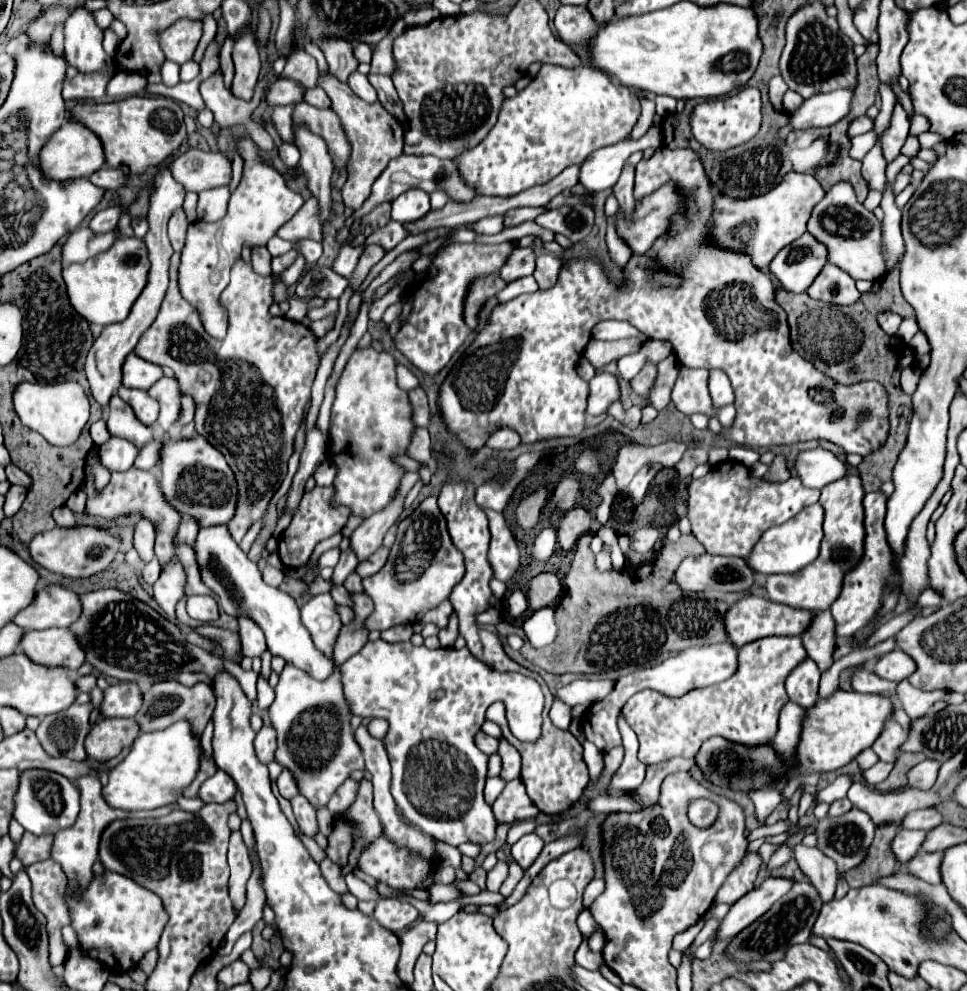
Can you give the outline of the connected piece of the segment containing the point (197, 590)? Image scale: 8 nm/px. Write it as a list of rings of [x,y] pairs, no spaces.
[[[132,468],[132,470],[126,470],[126,472],[112,472],[112,478],[108,482],[108,486],[96,494],[92,488],[86,490],[88,494],[88,502],[86,502],[86,508],[90,514],[94,516],[100,516],[104,520],[118,520],[118,518],[124,518],[124,516],[132,516],[132,514],[138,514],[146,520],[150,520],[156,528],[156,558],[160,562],[160,566],[166,566],[172,558],[178,558],[180,564],[184,564],[184,570],[186,570],[186,584],[184,584],[184,598],[178,602],[176,606],[176,616],[178,616],[178,622],[180,624],[196,624],[196,620],[192,620],[188,614],[186,614],[186,598],[192,596],[192,594],[210,594],[210,590],[204,586],[204,582],[200,580],[200,572],[198,572],[198,566],[196,566],[196,560],[194,560],[194,552],[188,544],[174,544],[174,536],[176,536],[176,526],[180,524],[182,516],[172,510],[164,498],[160,498],[160,492],[158,492],[158,484],[156,484],[156,476],[150,474],[150,472],[144,472],[144,470],[138,470],[138,468]]]

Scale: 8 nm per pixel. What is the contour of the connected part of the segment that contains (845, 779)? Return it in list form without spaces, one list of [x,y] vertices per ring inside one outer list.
[[[840,774],[832,784],[828,784],[824,790],[820,790],[820,792],[816,794],[816,802],[832,804],[834,800],[846,798],[846,792],[848,792],[850,786],[852,786],[852,778],[850,778],[848,774]]]

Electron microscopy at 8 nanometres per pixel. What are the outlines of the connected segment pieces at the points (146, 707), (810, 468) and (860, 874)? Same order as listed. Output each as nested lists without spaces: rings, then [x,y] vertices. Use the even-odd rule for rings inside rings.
[[[164,680],[160,684],[152,684],[146,692],[144,692],[144,704],[140,708],[140,712],[136,712],[134,720],[140,726],[142,732],[154,732],[154,730],[164,730],[170,724],[178,722],[178,720],[188,720],[192,724],[192,734],[196,738],[202,736],[202,730],[206,726],[206,722],[212,718],[216,706],[216,696],[212,692],[212,688],[204,682],[194,684],[192,688],[182,686],[178,680]]]
[[[812,448],[800,452],[792,468],[796,470],[804,486],[816,490],[822,490],[826,484],[846,476],[846,464],[824,448]]]
[[[893,824],[876,827],[875,838],[872,842],[872,848],[868,848],[866,862],[840,874],[840,878],[844,878],[850,888],[874,884],[874,880],[878,880],[882,876],[890,876],[894,872],[896,862],[894,862],[888,846],[890,846],[896,830],[898,828]]]

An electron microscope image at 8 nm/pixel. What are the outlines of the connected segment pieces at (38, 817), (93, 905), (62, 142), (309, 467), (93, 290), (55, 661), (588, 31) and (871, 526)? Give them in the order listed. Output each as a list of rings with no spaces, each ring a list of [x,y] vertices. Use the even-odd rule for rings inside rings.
[[[26,770],[20,776],[20,786],[14,796],[14,802],[16,802],[14,818],[24,826],[24,830],[36,836],[56,834],[58,830],[70,828],[76,822],[80,810],[78,788],[68,778],[46,770]]]
[[[112,870],[94,874],[84,892],[76,892],[74,896],[70,894],[70,888],[66,888],[64,902],[70,908],[70,926],[76,932],[80,950],[90,958],[100,960],[100,964],[112,972],[122,972],[122,968],[126,972],[138,966],[142,956],[158,946],[162,928],[168,920],[162,900],[154,892]]]
[[[66,122],[62,124],[52,136],[50,142],[40,152],[40,172],[48,176],[50,180],[72,180],[72,178],[88,178],[96,170],[104,166],[104,150],[102,142],[94,132],[90,132],[86,126],[78,122]]]
[[[314,424],[314,428],[306,434],[304,450],[302,450],[302,456],[300,456],[300,466],[298,466],[298,472],[294,474],[290,496],[288,496],[288,502],[286,502],[288,510],[298,508],[298,502],[304,494],[306,480],[312,476],[316,466],[326,460],[326,456],[328,456],[328,436],[322,434],[320,428]]]
[[[118,238],[110,250],[82,264],[66,266],[62,270],[62,276],[72,308],[76,308],[76,312],[80,312],[80,316],[84,316],[84,320],[88,320],[90,324],[108,326],[126,318],[132,304],[146,286],[148,268],[150,264],[144,242],[140,238]]]
[[[68,628],[24,632],[24,640],[20,640],[20,650],[36,664],[62,666],[68,670],[78,670],[86,660],[84,650]]]
[[[560,6],[554,18],[554,26],[560,40],[570,44],[570,48],[582,58],[586,56],[590,36],[594,36],[598,28],[586,6]]]
[[[870,492],[864,496],[864,556],[860,558],[860,564],[852,568],[850,572],[844,574],[844,584],[842,592],[832,604],[832,618],[836,622],[836,636],[852,636],[852,632],[860,632],[872,620],[872,616],[880,608],[880,598],[882,598],[882,580],[886,582],[896,582],[900,580],[898,572],[892,570],[892,552],[886,542],[886,532],[884,532],[884,516],[886,516],[886,496],[882,492]]]

